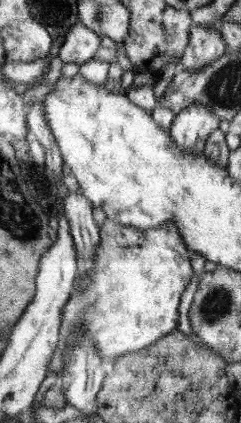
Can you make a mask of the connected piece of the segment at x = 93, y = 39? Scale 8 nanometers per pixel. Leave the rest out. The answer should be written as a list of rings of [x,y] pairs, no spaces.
[[[79,22],[67,32],[58,57],[63,62],[84,64],[86,60],[95,58],[100,48],[100,38],[97,32]]]

